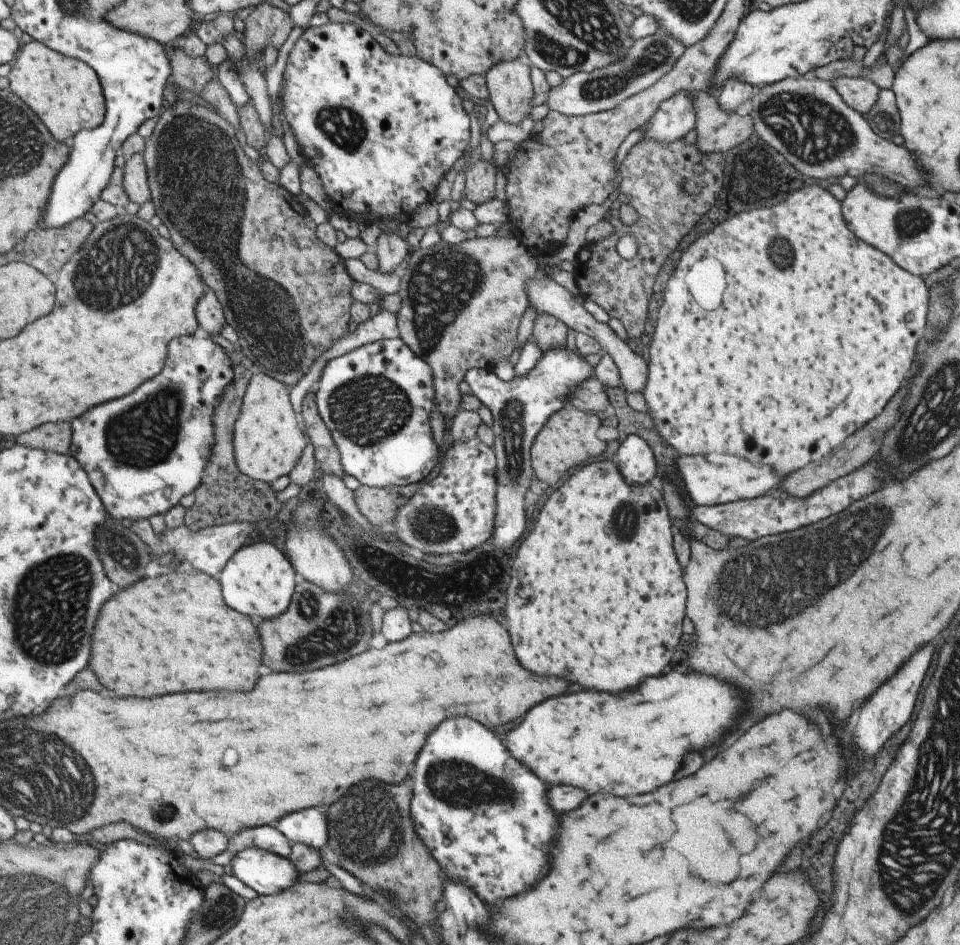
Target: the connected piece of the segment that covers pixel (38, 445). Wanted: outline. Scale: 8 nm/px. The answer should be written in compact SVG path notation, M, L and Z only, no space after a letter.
M70 422L46 423L16 438L27 448L49 450L59 454L71 453L73 430Z

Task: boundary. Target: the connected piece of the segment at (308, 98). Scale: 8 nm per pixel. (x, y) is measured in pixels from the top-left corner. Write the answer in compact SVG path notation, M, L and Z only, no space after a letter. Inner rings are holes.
M327 23L322 26L310 27L303 32L303 36L295 42L293 49L289 52L287 68L283 74L283 112L289 122L289 126L295 130L297 140L303 148L303 154L307 156L307 163L313 167L321 180L321 184L327 200L336 214L344 216L350 220L355 220L358 224L379 223L384 218L397 218L402 223L407 222L415 208L423 202L433 201L435 188L443 174L451 168L451 164L461 156L461 152L469 144L469 120L467 114L461 108L461 101L457 94L453 92L451 86L447 86L447 80L443 78L443 71L433 66L432 63L425 62L424 59L414 56L401 56L401 54L388 54L380 43L369 34L369 32L351 23Z

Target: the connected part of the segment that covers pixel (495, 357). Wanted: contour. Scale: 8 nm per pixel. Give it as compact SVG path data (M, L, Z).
M499 236L466 239L457 245L437 242L429 248L411 250L401 269L400 291L403 307L398 313L400 338L432 370L437 411L449 430L453 416L461 409L457 389L465 374L473 368L492 370L495 364L508 360L516 344L521 316L527 306L525 282L538 272L534 258L514 237Z

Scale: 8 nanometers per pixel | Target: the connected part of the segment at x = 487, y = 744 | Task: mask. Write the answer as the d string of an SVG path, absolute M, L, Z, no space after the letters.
M461 716L441 722L441 726L437 726L437 730L433 730L433 734L429 734L429 738L425 740L425 750L421 750L421 758L417 758L417 770L413 770L411 782L413 782L413 786L411 786L411 792L413 792L411 818L413 818L412 822L417 836L439 864L443 877L449 878L453 882L465 882L465 886L469 886L477 894L477 898L481 902L485 902L487 906L495 906L499 900L527 892L531 886L535 886L537 880L541 880L549 872L549 854L553 850L553 840L555 840L555 834L559 828L557 814L547 804L549 784L537 778L522 762L513 758L501 744L497 734L493 734L491 730L483 728L481 724L477 724L469 718L461 718Z

